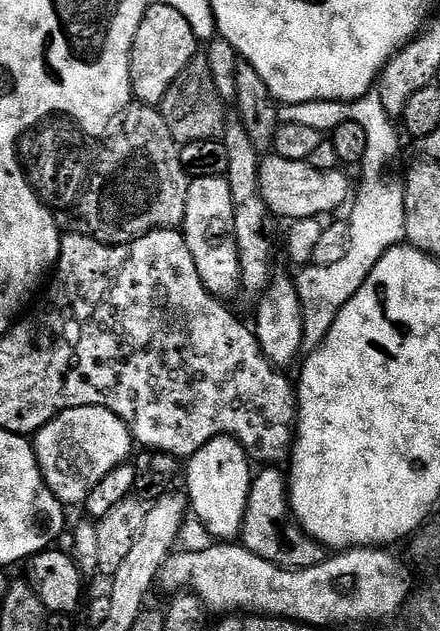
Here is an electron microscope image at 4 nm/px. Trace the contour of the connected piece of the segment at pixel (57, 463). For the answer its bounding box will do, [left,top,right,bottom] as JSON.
[32,405,132,506]

